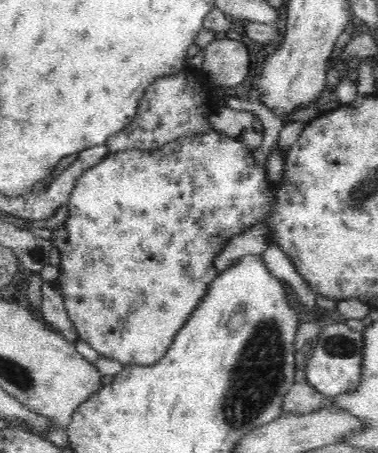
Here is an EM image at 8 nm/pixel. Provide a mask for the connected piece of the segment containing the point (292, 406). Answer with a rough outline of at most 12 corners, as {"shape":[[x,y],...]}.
{"shape":[[306,380],[286,393],[282,415],[316,412],[329,402]]}

